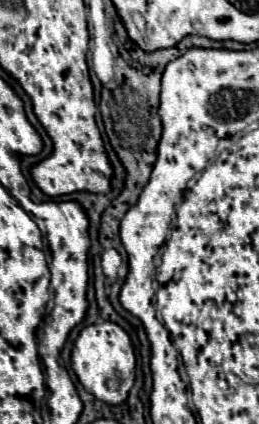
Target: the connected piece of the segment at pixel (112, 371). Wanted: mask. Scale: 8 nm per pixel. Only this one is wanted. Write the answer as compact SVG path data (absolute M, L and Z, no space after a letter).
M111 321L83 327L73 343L71 367L77 379L81 381L81 385L97 399L109 405L123 403L135 381L135 353L129 335L117 323Z

